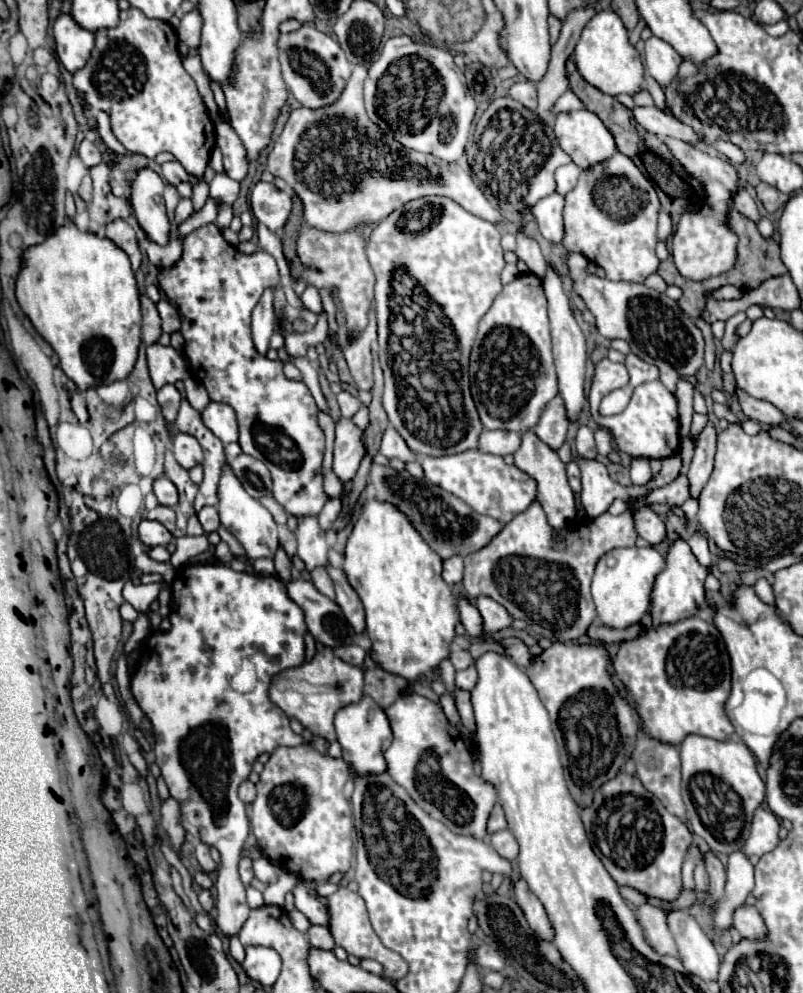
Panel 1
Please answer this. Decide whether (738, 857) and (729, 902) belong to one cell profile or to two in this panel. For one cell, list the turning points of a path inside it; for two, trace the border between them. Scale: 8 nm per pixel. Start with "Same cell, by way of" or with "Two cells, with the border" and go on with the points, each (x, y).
Same cell, by way of (738, 880)

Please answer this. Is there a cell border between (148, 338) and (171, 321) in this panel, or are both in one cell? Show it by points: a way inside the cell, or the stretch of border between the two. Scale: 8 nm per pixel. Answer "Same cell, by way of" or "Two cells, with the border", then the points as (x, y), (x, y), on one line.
Two cells, with the border (156, 304), (159, 316), (162, 320), (162, 333)

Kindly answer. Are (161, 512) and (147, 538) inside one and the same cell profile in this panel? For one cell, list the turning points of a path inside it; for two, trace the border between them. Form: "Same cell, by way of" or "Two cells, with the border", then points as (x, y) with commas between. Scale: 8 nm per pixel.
Two cells, with the border (143, 518), (161, 522), (161, 524), (163, 524), (163, 526), (165, 526), (167, 530), (170, 530), (173, 533)

